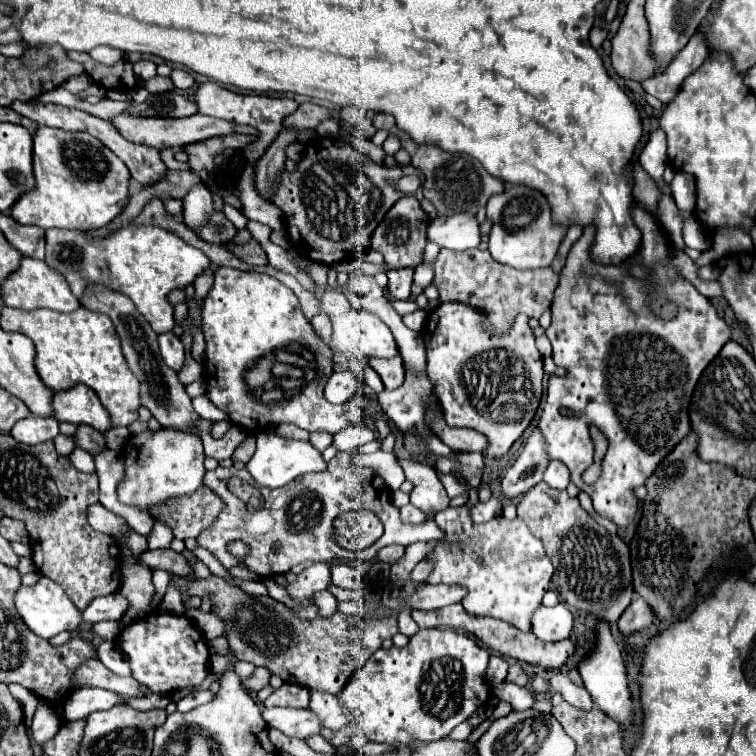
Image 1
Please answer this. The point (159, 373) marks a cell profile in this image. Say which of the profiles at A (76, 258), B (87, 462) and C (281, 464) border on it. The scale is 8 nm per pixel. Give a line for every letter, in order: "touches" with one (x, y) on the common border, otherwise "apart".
A: touches (125, 296)
B: apart
C: apart

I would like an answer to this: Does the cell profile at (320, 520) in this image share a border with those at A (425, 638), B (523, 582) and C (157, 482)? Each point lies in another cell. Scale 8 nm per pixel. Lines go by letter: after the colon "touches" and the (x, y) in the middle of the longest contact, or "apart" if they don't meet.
A: apart
B: touches (439, 528)
C: touches (203, 477)

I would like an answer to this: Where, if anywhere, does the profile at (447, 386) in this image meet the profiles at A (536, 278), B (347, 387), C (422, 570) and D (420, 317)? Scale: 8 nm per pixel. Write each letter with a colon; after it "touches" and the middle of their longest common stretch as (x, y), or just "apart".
A: touches (483, 317)
B: apart
C: apart
D: touches (425, 323)

